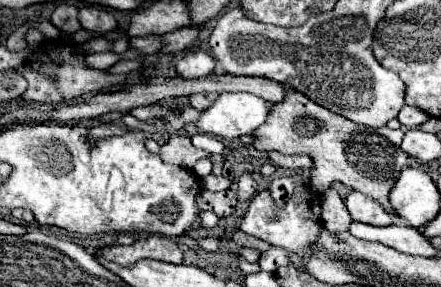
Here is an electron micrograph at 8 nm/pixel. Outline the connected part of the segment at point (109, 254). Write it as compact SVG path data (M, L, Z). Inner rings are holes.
M150 235L146 239L138 239L132 245L112 245L102 253L106 259L112 259L122 265L132 265L140 259L158 259L166 263L180 265L184 259L182 249L168 237Z

